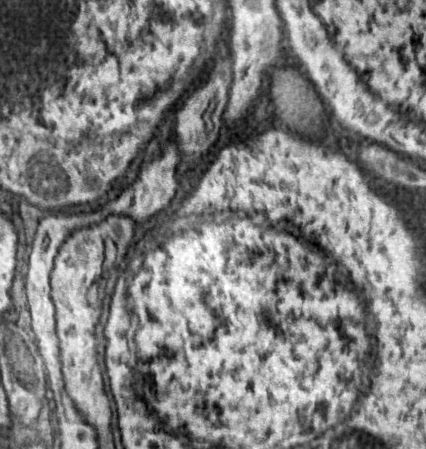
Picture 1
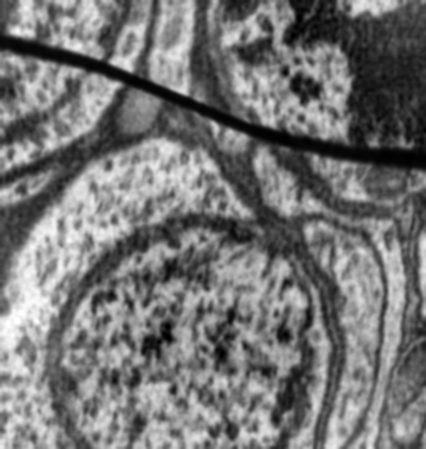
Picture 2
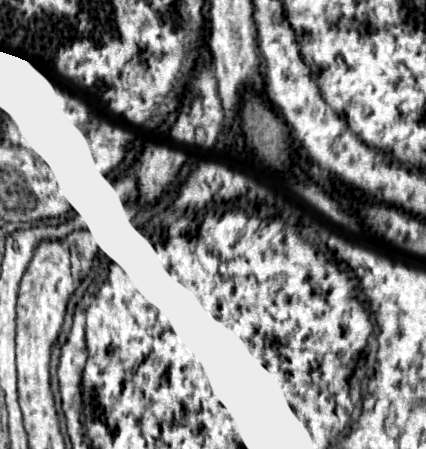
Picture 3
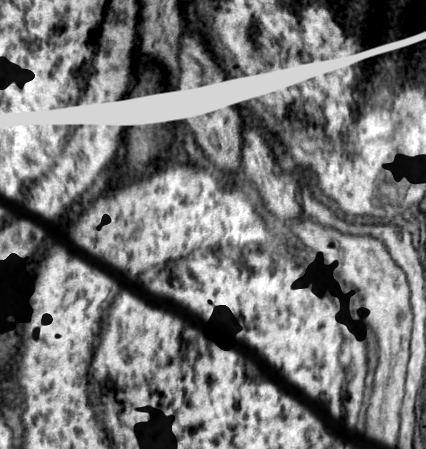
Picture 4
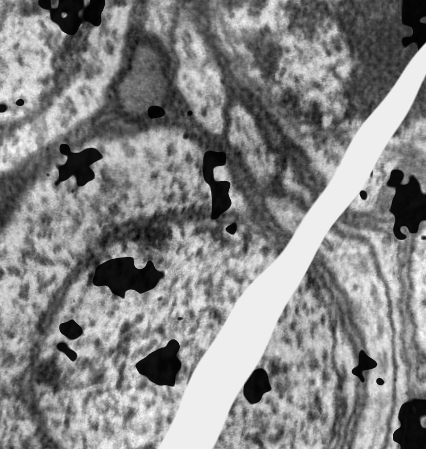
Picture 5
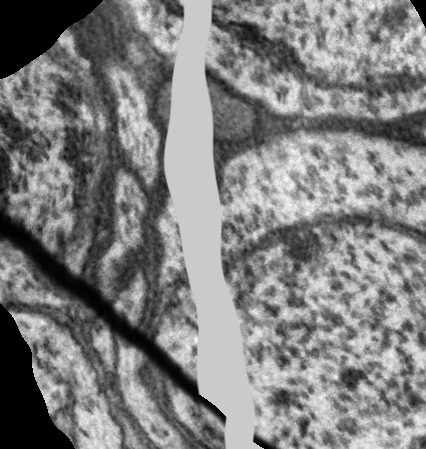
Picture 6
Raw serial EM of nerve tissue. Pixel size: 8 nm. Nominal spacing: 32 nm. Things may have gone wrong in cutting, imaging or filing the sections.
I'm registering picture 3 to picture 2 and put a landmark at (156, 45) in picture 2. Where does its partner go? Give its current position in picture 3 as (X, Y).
(251, 48)

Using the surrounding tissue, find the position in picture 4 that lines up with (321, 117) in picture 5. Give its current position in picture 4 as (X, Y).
(330, 123)

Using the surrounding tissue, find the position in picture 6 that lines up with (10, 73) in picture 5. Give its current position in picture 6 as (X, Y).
(338, 39)

